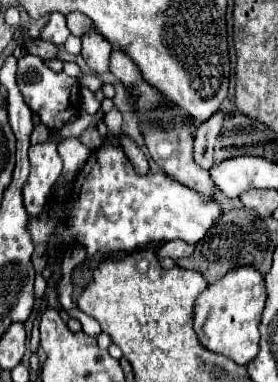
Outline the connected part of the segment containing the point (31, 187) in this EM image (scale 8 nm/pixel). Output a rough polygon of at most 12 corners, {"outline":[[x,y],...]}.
{"outline":[[59,132],[29,148],[23,188],[29,216],[39,216],[63,162]]}

